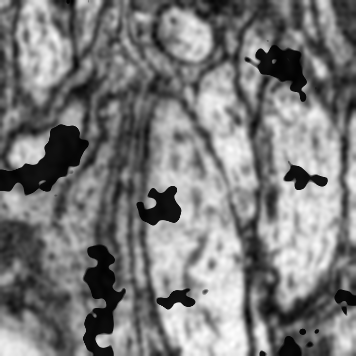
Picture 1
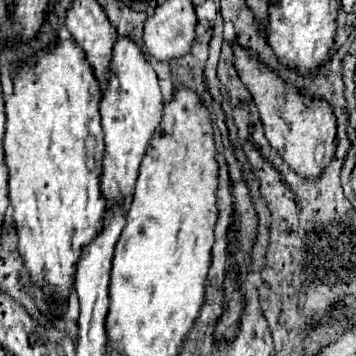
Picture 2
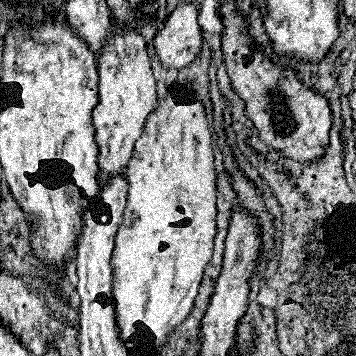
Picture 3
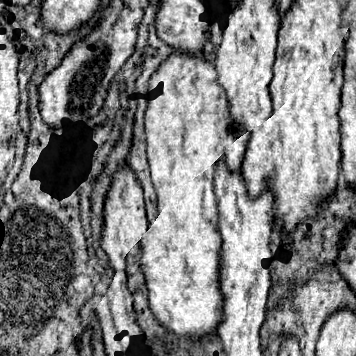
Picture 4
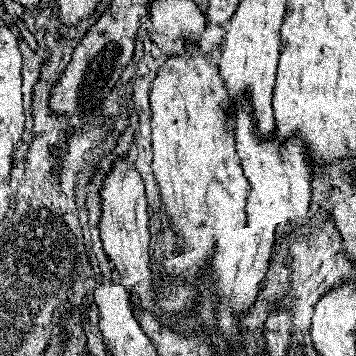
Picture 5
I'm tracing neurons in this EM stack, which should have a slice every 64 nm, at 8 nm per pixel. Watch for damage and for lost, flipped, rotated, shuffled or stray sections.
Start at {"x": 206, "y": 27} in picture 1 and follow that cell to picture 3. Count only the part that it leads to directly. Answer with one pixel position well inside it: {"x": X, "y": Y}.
{"x": 179, "y": 42}

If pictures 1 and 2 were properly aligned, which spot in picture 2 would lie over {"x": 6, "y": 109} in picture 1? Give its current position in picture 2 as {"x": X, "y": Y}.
{"x": 345, "y": 100}

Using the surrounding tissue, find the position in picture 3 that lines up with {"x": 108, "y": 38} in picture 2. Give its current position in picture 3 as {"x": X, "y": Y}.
{"x": 112, "y": 46}

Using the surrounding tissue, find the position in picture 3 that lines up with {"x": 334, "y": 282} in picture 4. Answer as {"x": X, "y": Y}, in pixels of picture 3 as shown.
{"x": 10, "y": 271}

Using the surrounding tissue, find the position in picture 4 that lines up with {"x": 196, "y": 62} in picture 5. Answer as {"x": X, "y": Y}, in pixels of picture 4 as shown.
{"x": 195, "y": 53}

